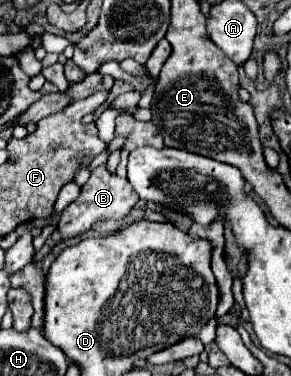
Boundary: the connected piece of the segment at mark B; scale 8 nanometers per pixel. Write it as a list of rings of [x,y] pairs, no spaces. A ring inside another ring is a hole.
[[[99,165],[99,167],[95,167],[95,169],[91,171],[89,181],[81,187],[79,197],[63,209],[63,215],[61,215],[61,221],[59,221],[57,231],[59,231],[59,235],[61,235],[63,239],[79,237],[79,235],[91,231],[93,225],[99,223],[99,221],[125,219],[125,217],[131,213],[131,209],[135,207],[137,201],[139,201],[139,197],[133,193],[131,185],[129,185],[125,179],[109,173],[107,165]]]

